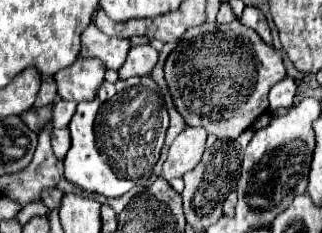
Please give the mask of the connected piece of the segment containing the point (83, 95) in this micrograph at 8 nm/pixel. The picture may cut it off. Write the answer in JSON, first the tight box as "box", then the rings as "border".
{"box":[55,58,105,104],"border":[[[77,58],[73,66],[55,74],[57,94],[61,96],[61,100],[73,100],[77,104],[93,100],[99,86],[103,84],[103,76],[105,68],[99,60]]]}

